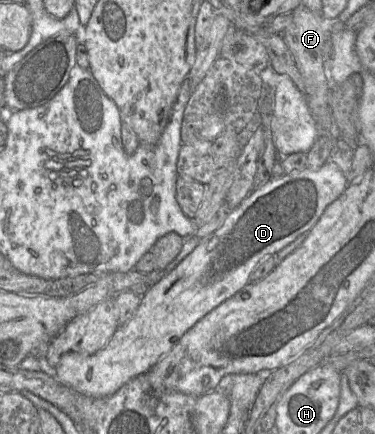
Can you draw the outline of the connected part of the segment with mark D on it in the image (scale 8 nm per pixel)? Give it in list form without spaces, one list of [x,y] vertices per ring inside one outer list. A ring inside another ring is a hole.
[[[333,161],[317,170],[304,169],[275,177],[253,190],[239,206],[231,209],[223,225],[209,237],[200,240],[197,247],[160,282],[142,296],[141,303],[131,320],[119,325],[109,342],[92,355],[69,352],[64,354],[54,369],[42,358],[42,370],[74,391],[91,397],[112,395],[131,379],[145,374],[163,356],[168,354],[181,337],[200,319],[250,283],[250,275],[258,264],[274,256],[299,236],[306,235],[318,222],[328,205],[347,188],[346,175]]]

